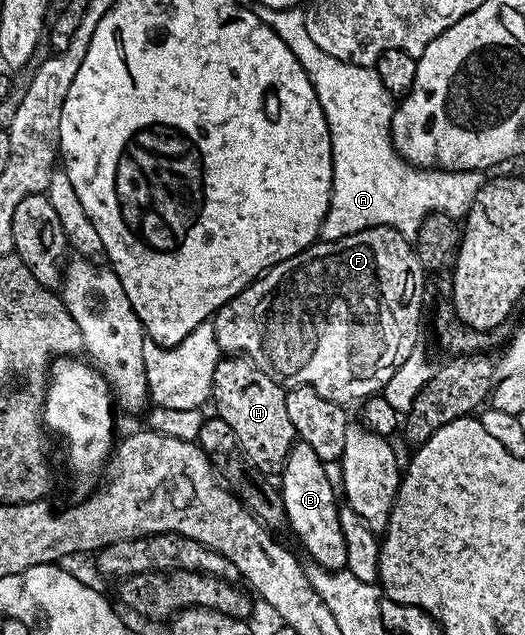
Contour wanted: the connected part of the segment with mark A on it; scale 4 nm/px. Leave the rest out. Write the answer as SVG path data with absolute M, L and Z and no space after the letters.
M303 41L297 47L300 63L307 68L307 76L317 93L317 101L325 113L325 121L331 138L331 164L333 181L331 182L331 200L319 227L319 239L340 239L370 227L392 227L408 237L414 236L427 215L448 215L456 221L462 220L471 208L471 202L483 188L483 171L445 171L412 167L406 159L395 152L391 144L391 118L395 116L396 104L393 96L381 85L381 77L371 67L361 67L358 62L343 57L327 55L316 51L310 42Z

